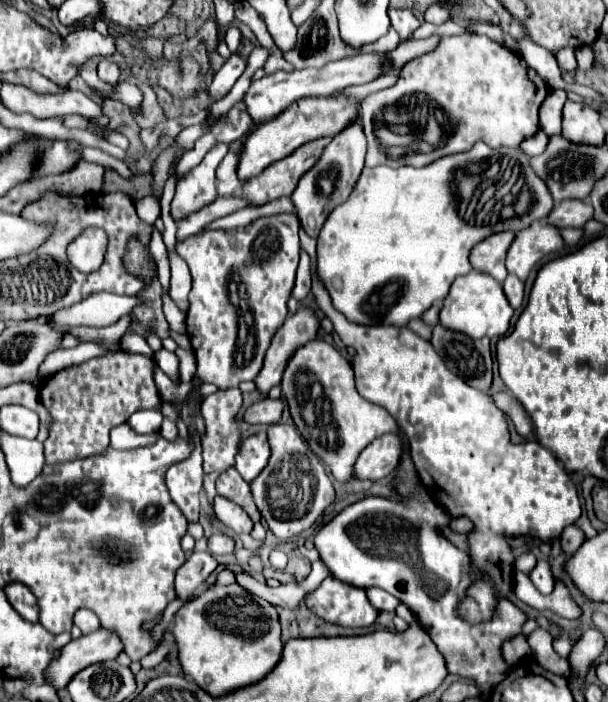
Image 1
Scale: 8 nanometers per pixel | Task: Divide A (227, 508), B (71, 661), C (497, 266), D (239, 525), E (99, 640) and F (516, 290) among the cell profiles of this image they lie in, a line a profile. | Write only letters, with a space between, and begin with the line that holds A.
A D
B E
C
F

